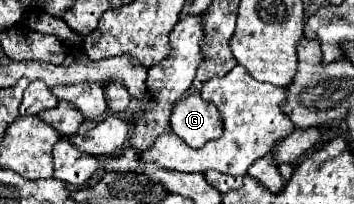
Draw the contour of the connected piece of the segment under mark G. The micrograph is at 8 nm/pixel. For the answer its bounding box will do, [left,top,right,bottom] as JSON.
[171,93,221,147]

